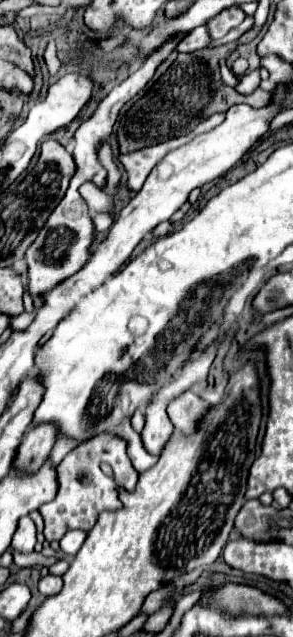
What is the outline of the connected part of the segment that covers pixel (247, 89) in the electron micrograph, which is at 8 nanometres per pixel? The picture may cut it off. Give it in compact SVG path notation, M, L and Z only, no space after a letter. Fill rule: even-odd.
M255 68L253 72L247 72L247 74L241 78L241 82L237 84L237 90L239 90L241 94L251 94L251 92L259 86L259 82L261 82L259 72L261 72L261 68Z

